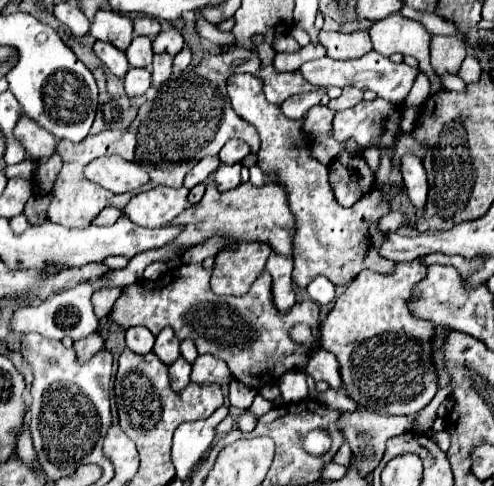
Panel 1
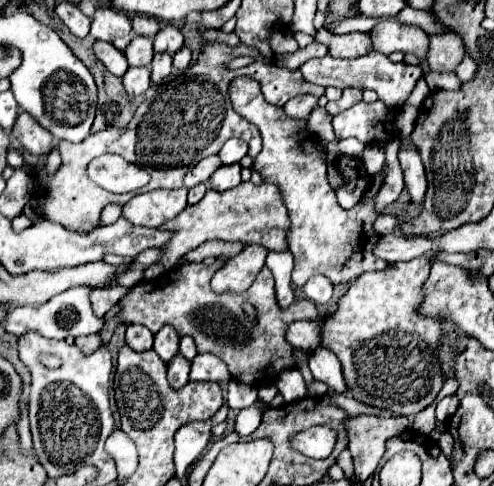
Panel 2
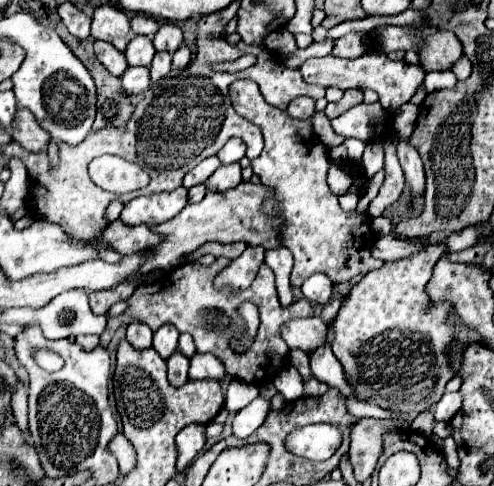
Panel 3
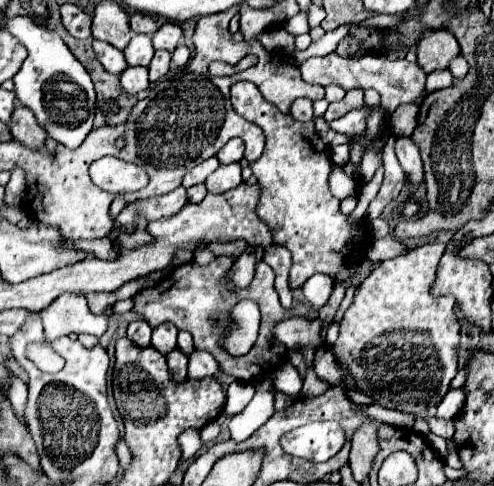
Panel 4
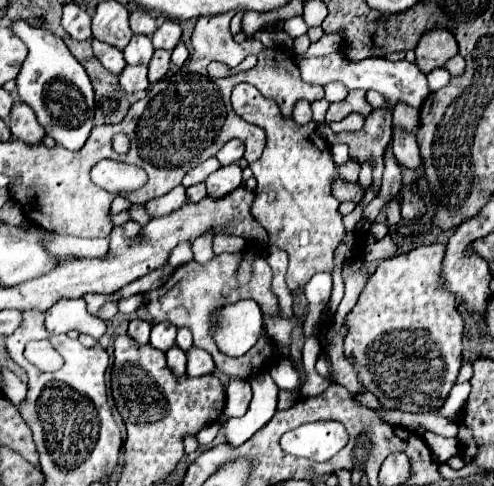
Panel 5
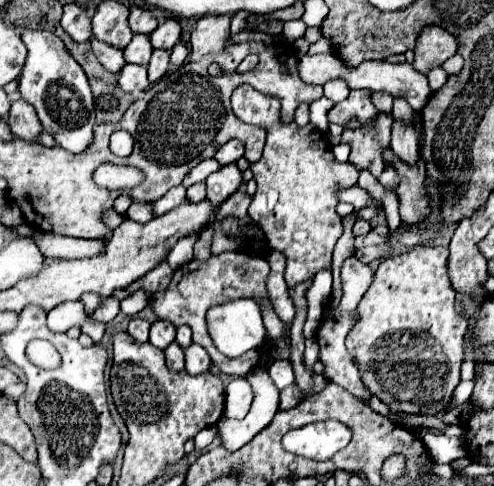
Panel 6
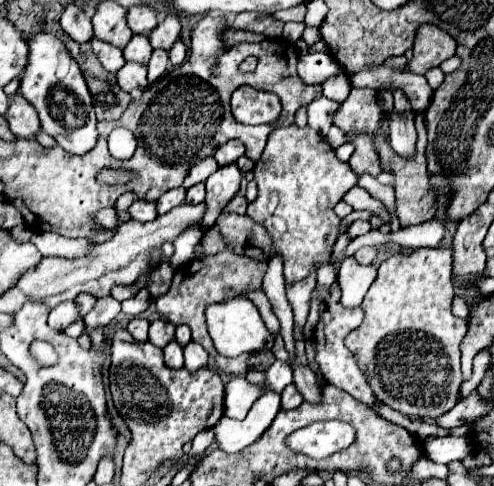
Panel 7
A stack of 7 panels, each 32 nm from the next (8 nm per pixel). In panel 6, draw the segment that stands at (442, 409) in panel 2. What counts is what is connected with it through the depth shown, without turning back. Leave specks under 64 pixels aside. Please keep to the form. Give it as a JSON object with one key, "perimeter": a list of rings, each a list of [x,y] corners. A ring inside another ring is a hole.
{"perimeter":[[[474,378],[474,380],[471,380],[471,381],[461,381],[458,384],[458,386],[456,387],[454,391],[452,402],[450,402],[450,406],[448,406],[446,412],[466,402],[466,400],[470,398],[470,395],[474,388],[474,382],[476,382],[476,378]]]}

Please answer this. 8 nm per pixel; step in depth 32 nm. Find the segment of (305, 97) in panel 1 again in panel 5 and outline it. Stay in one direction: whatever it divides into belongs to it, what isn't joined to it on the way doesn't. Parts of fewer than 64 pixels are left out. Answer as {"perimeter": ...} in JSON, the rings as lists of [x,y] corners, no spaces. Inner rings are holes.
{"perimeter":[[[300,100],[300,104],[296,104],[296,108],[294,108],[292,118],[294,118],[294,122],[298,122],[298,124],[306,124],[306,122],[310,122],[310,118],[312,118],[310,102]]]}

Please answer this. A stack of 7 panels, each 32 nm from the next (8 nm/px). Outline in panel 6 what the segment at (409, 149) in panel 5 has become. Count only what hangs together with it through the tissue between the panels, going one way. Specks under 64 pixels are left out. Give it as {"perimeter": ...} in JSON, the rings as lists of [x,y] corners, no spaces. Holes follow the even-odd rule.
{"perimeter":[[[400,120],[392,122],[392,140],[390,148],[400,156],[400,160],[414,164],[418,158],[418,132],[412,124],[404,124]]]}

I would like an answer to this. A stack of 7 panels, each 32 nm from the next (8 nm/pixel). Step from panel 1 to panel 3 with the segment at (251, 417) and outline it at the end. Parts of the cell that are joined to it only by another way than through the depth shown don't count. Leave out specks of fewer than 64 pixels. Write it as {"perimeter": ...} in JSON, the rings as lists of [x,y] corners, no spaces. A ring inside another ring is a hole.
{"perimeter":[[[258,394],[250,404],[248,408],[240,410],[234,420],[232,420],[232,434],[242,440],[242,438],[248,438],[256,428],[260,428],[266,420],[266,416],[272,412],[272,406],[270,406],[270,398],[264,396],[264,394]]]}

